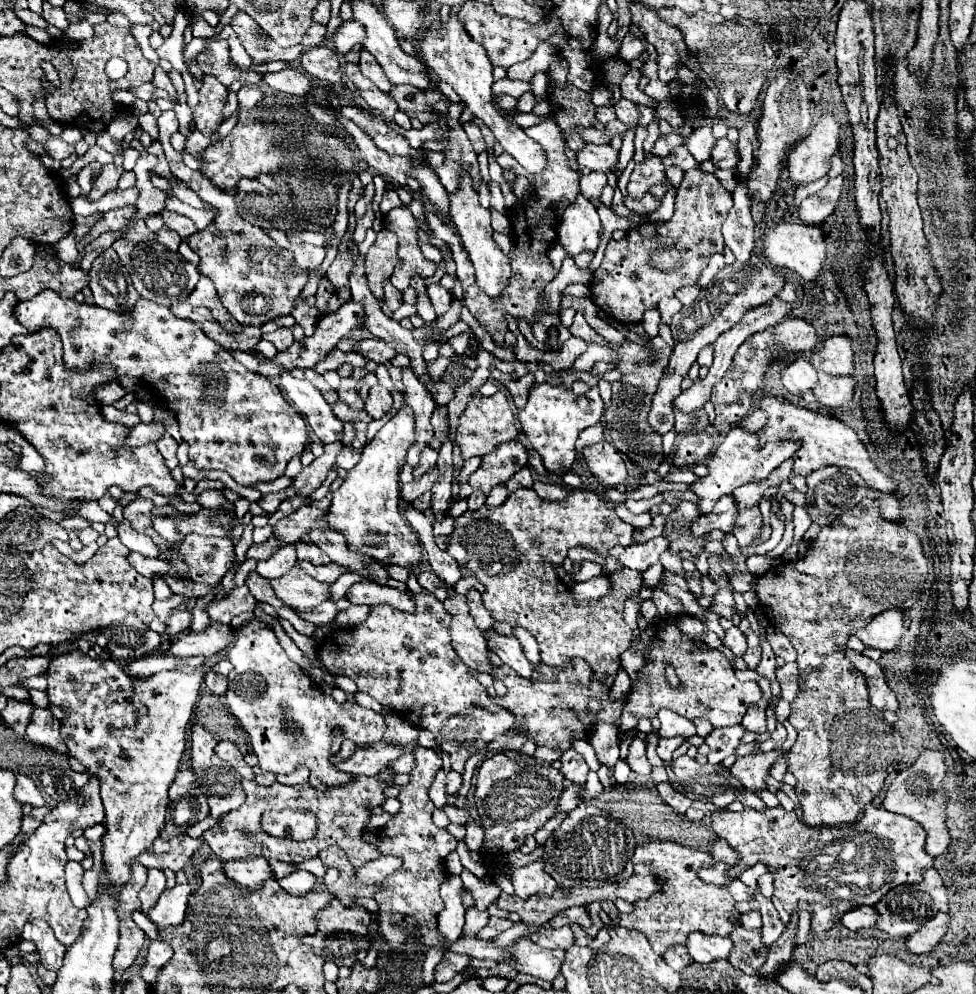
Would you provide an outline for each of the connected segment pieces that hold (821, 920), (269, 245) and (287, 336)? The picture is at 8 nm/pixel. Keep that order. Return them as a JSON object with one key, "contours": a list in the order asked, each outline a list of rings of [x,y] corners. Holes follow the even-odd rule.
{"contours":[[[[782,806],[766,810],[744,808],[736,814],[720,810],[710,818],[714,832],[738,854],[738,862],[726,870],[726,876],[736,880],[758,862],[766,864],[770,872],[774,872],[774,896],[788,914],[792,914],[800,902],[810,904],[816,934],[834,928],[848,910],[874,906],[890,888],[916,884],[934,860],[924,852],[926,830],[922,830],[918,822],[876,806],[870,806],[870,812],[864,810],[860,820],[842,828],[812,828],[800,822],[796,812],[784,812]],[[864,844],[878,846],[874,852],[864,854]]],[[[173,110],[162,112],[157,119],[157,126],[159,140],[172,168],[172,174],[186,182],[190,190],[194,190],[202,200],[220,208],[220,216],[210,226],[188,238],[188,246],[196,250],[196,254],[200,256],[198,272],[214,282],[222,306],[242,326],[262,326],[274,316],[288,316],[294,308],[294,300],[302,294],[304,286],[308,284],[308,270],[296,266],[292,252],[280,248],[262,228],[246,224],[232,196],[214,188],[214,184],[210,184],[210,180],[206,180],[200,172],[194,172],[188,166],[184,166],[180,152],[176,152],[170,146],[170,138],[179,128]]],[[[278,328],[276,332],[270,332],[270,334],[264,334],[262,338],[266,338],[268,342],[272,342],[278,350],[282,350],[282,348],[286,348],[286,346],[290,346],[292,342],[294,342],[294,338],[292,338],[292,332],[290,332],[290,328]]]]}

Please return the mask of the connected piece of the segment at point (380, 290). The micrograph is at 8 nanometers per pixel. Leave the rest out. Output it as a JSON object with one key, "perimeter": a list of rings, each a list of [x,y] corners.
{"perimeter":[[[382,228],[378,232],[376,242],[370,246],[366,254],[366,278],[372,288],[372,294],[382,302],[384,300],[384,280],[390,280],[392,270],[398,264],[398,242],[394,232]]]}

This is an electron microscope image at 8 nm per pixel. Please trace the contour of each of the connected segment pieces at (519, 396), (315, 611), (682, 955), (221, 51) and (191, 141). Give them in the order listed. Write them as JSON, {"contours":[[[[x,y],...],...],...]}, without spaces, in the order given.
{"contours":[[[[492,366],[490,370],[492,370],[492,378],[498,380],[498,382],[502,382],[502,384],[506,386],[506,390],[510,392],[516,410],[522,410],[522,408],[526,406],[526,400],[528,400],[528,390],[530,390],[530,386],[534,384],[534,374],[530,372],[530,374],[526,374],[526,376],[520,378],[520,380],[512,380],[510,374],[502,374],[502,372],[498,372],[498,368],[494,368],[494,366]]],[[[326,600],[326,604],[318,604],[318,608],[312,608],[310,612],[296,612],[298,616],[310,620],[312,624],[330,624],[334,620],[334,616],[338,614],[336,604]]],[[[670,946],[670,948],[662,954],[662,958],[664,958],[664,962],[666,962],[670,968],[674,968],[676,972],[680,972],[684,966],[692,964],[692,960],[690,960],[690,956],[688,956],[688,952],[686,952],[684,946]]],[[[212,38],[208,42],[208,46],[196,56],[196,64],[200,66],[200,70],[204,74],[216,76],[228,88],[236,80],[242,84],[258,84],[260,82],[260,74],[246,74],[230,64],[230,50],[228,50],[226,40]]],[[[194,130],[188,140],[186,140],[186,152],[190,152],[196,160],[202,160],[202,152],[210,146],[210,138],[208,136],[202,136],[198,130]]]]}

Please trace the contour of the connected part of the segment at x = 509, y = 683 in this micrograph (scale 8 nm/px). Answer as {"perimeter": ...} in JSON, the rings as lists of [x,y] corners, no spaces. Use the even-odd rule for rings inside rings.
{"perimeter":[[[572,660],[568,668],[550,668],[542,662],[534,664],[534,676],[530,676],[530,680],[520,677],[505,664],[494,666],[494,678],[502,680],[508,692],[504,698],[492,698],[492,702],[514,712],[516,716],[516,724],[512,724],[506,734],[524,732],[526,740],[532,740],[536,746],[548,746],[566,752],[568,748],[572,748],[574,740],[586,740],[592,734],[596,722],[616,724],[620,730],[620,714],[628,700],[628,694],[622,700],[610,700],[610,688],[606,688],[592,676],[594,672],[590,672],[584,660]],[[590,700],[600,700],[598,716],[590,712]],[[606,702],[612,702],[612,706],[608,706]]]}

